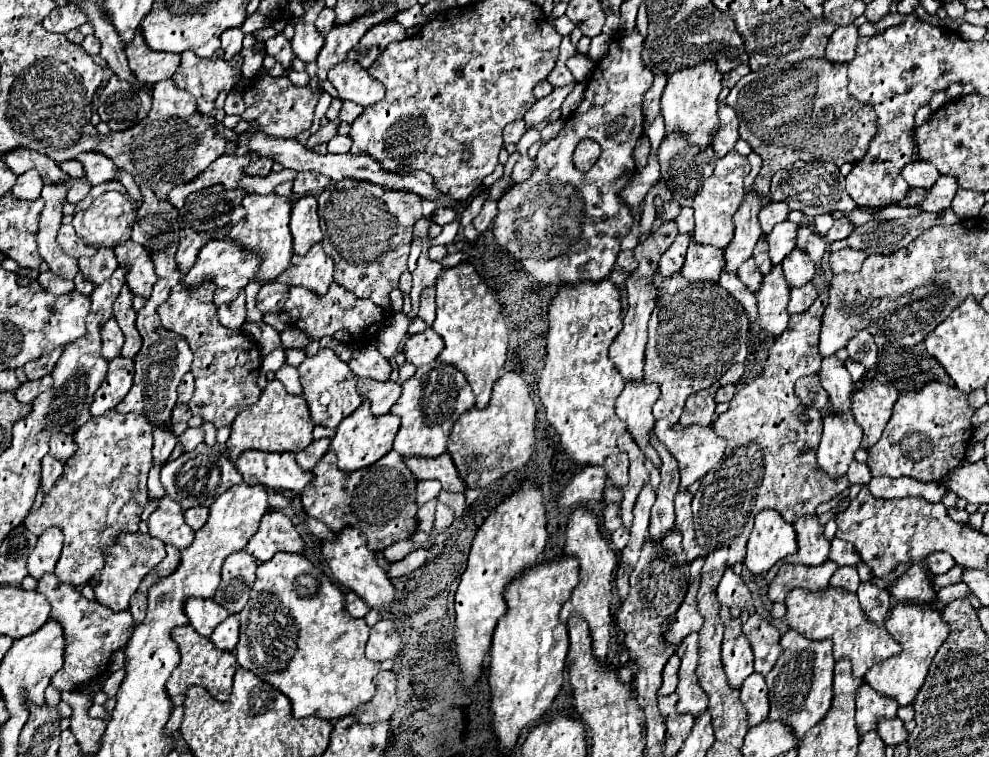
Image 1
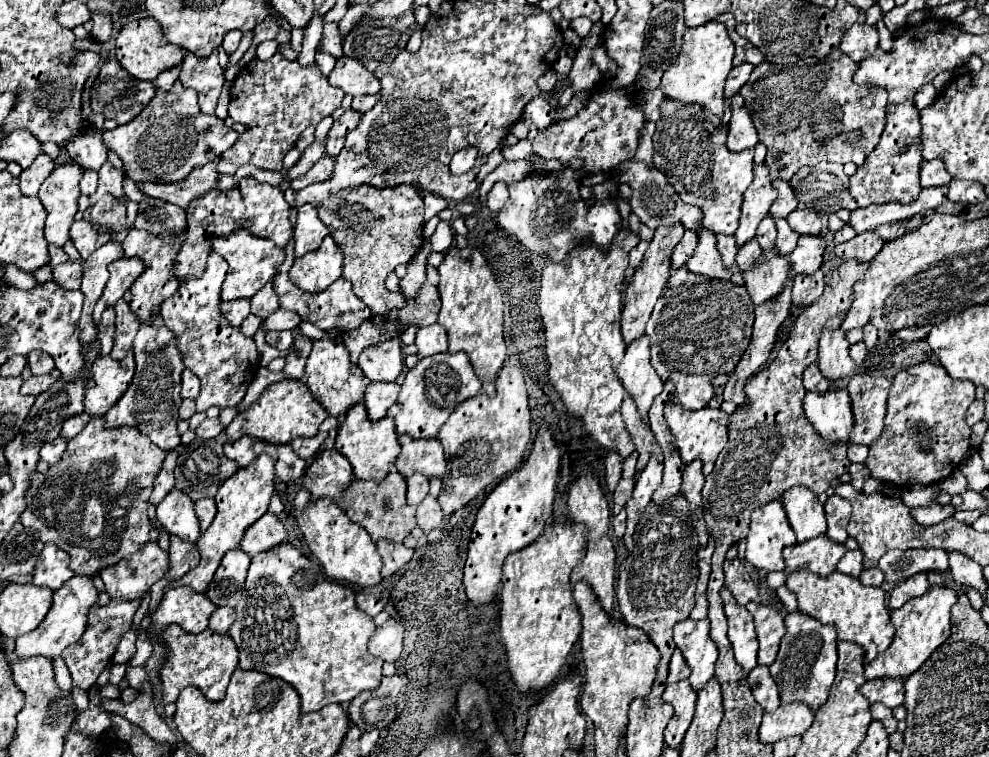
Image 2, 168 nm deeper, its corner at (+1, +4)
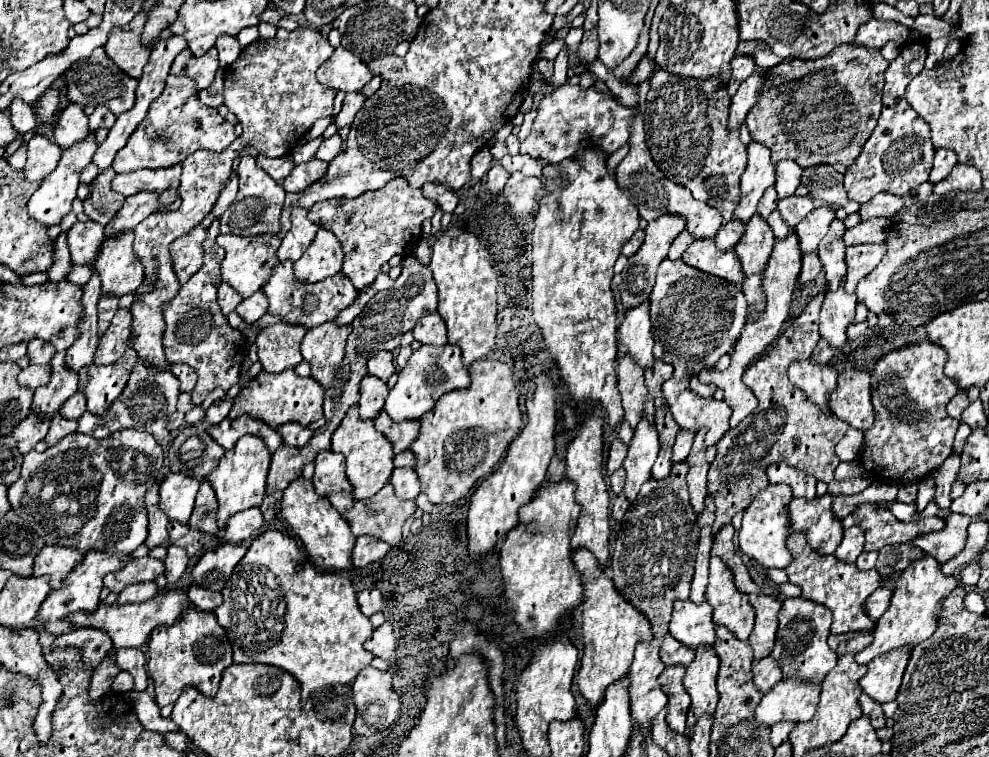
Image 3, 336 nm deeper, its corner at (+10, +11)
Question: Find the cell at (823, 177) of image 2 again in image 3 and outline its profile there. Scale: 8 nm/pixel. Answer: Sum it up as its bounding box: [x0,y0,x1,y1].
[800,164,858,214]

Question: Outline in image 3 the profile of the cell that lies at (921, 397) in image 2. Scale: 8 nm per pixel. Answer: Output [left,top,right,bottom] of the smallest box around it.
[862,340,960,484]

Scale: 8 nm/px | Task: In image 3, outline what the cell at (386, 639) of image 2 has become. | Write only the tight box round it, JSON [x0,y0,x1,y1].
[364,622,396,660]

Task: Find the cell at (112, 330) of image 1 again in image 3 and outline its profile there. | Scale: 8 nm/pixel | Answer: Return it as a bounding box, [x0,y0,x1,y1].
[98,296,118,334]

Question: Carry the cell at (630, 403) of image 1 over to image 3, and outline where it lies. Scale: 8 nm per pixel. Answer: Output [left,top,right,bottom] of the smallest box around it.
[618,302,654,370]

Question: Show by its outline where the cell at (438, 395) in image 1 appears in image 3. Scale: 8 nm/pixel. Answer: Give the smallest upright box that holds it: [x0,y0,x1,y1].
[384,344,470,420]

